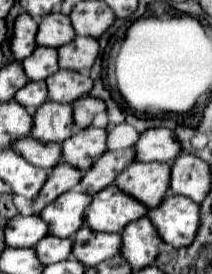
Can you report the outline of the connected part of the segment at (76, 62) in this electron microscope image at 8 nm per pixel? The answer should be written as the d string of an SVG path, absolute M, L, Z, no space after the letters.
M77 37L73 43L59 47L59 67L69 71L85 71L91 69L97 55L99 43L93 37Z

